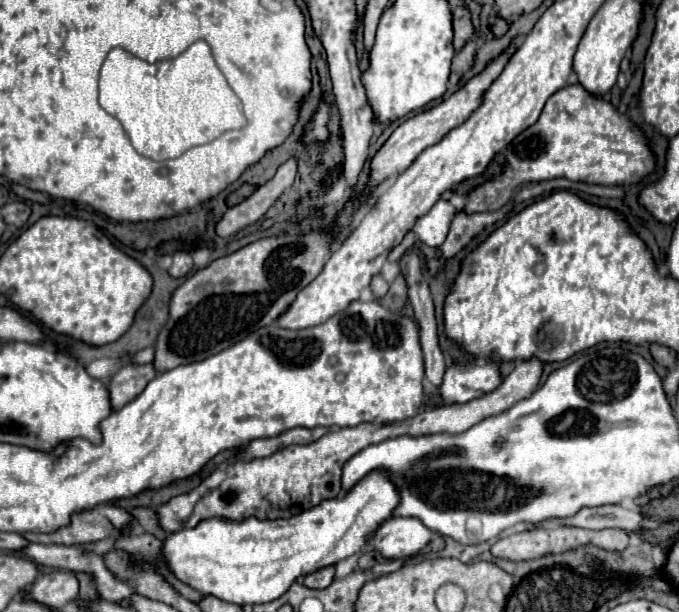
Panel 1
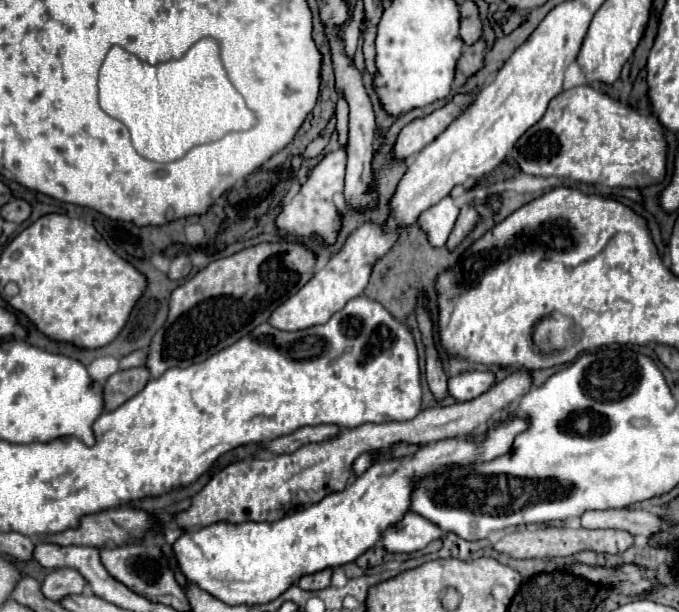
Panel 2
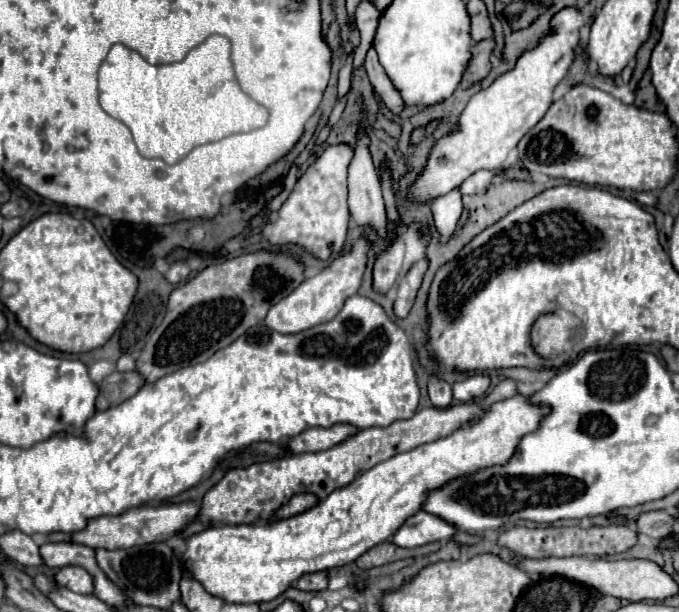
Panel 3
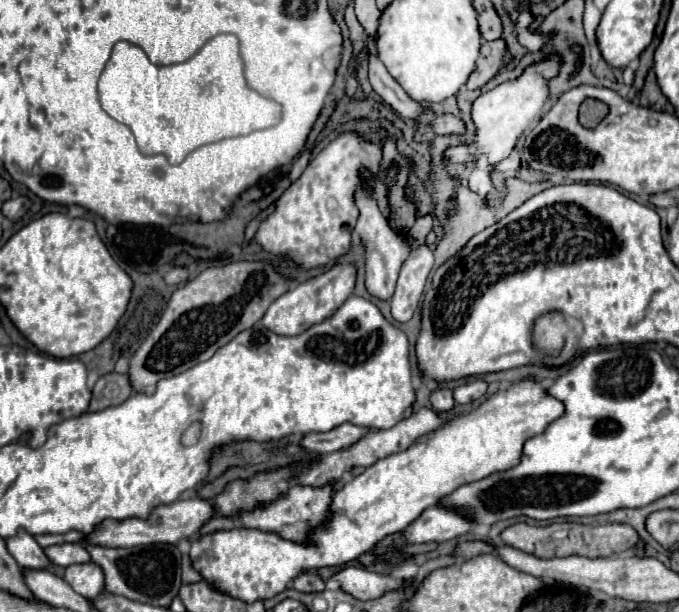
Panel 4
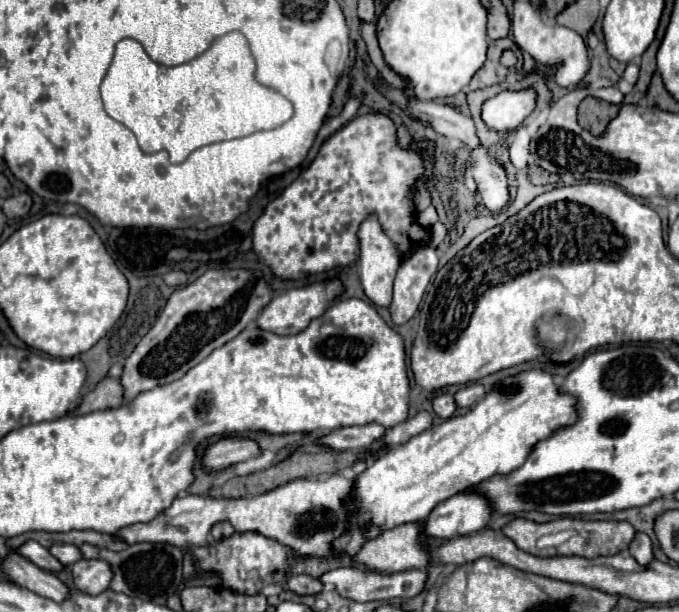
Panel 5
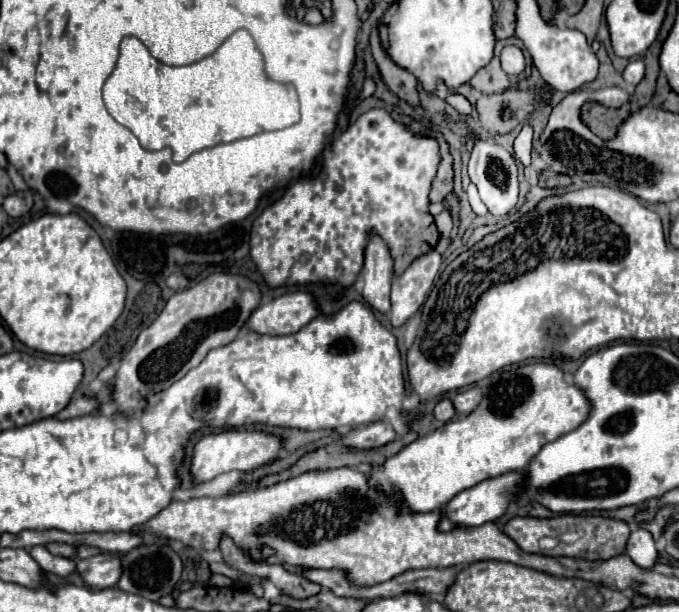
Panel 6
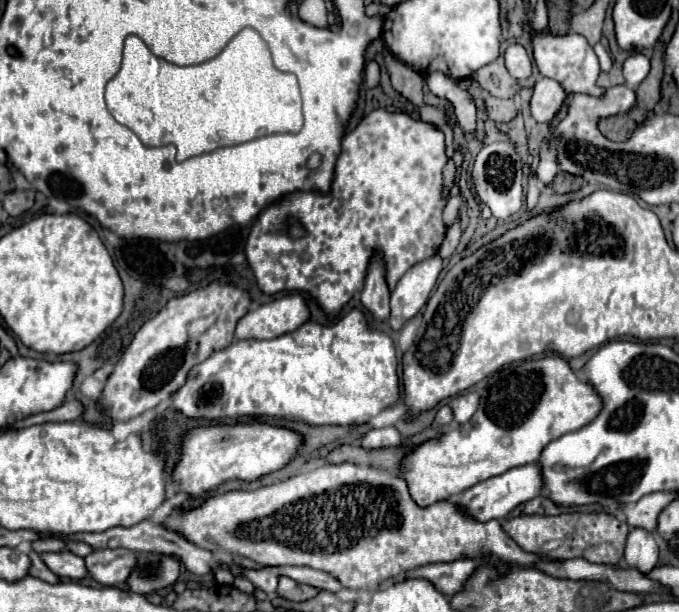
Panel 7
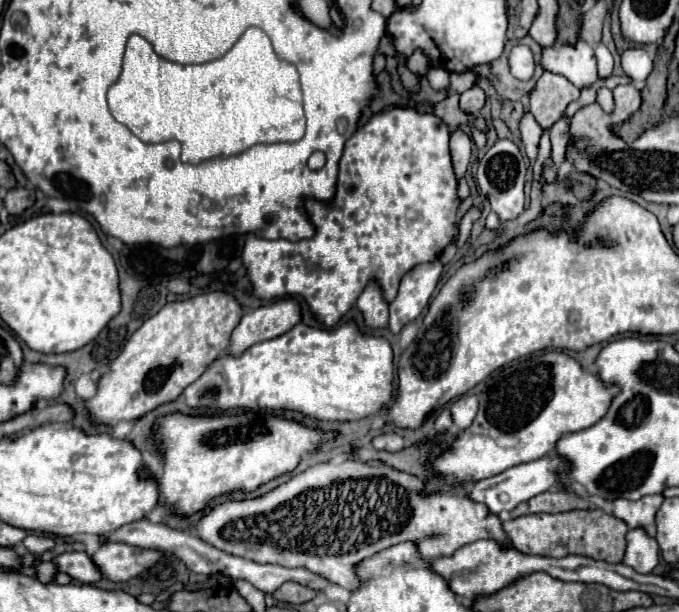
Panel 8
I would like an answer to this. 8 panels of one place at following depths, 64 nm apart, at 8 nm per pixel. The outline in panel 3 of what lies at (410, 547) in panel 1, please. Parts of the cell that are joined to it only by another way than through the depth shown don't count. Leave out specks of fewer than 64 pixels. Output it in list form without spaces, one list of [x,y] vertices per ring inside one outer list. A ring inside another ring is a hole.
[[[416,512],[412,518],[404,522],[404,526],[392,536],[392,542],[402,548],[414,548],[430,542],[446,542],[454,538],[460,530],[454,524],[448,524],[446,520],[440,520],[438,516],[432,516],[430,512]]]

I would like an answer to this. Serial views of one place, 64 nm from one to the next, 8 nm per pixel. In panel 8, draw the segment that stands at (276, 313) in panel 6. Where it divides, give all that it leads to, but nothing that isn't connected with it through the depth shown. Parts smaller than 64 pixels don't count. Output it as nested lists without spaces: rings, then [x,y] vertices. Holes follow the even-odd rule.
[[[292,298],[276,300],[268,306],[250,310],[240,318],[238,326],[232,332],[228,354],[240,356],[244,350],[262,340],[272,340],[276,336],[282,336],[298,322],[300,322],[300,308]]]

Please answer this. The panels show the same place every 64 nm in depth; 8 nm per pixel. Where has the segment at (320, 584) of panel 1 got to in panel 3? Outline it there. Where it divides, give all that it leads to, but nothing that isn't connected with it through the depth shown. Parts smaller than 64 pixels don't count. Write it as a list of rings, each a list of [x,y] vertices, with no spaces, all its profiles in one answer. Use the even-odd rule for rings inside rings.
[[[326,572],[304,574],[294,586],[296,586],[298,590],[304,590],[304,592],[320,592],[320,590],[326,590],[328,578],[326,578]]]

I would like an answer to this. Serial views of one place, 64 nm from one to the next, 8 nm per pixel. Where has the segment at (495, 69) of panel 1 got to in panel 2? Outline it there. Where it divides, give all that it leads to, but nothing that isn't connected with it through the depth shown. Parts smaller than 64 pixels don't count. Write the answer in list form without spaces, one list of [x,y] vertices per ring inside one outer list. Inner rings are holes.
[[[456,94],[454,100],[446,104],[444,108],[428,114],[426,118],[418,118],[410,122],[400,132],[398,144],[394,146],[396,158],[410,158],[418,150],[422,150],[426,144],[430,144],[440,132],[444,132],[452,124],[452,120],[462,112],[462,106],[468,102],[470,102],[470,96]]]

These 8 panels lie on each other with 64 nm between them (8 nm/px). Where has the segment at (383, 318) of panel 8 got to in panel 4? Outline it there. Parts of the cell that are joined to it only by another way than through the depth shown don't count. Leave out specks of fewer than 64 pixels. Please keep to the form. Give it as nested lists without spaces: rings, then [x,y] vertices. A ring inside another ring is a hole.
[[[358,192],[356,194],[356,204],[360,208],[360,218],[356,224],[356,234],[360,236],[364,248],[366,248],[366,290],[378,298],[378,300],[390,300],[390,296],[394,294],[394,284],[398,278],[398,270],[402,266],[402,262],[406,260],[410,246],[404,240],[404,236],[398,236],[388,222],[384,220],[384,216],[380,214],[376,202],[370,198],[370,192]]]

